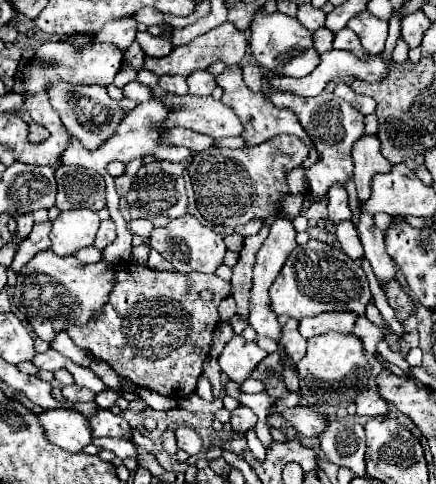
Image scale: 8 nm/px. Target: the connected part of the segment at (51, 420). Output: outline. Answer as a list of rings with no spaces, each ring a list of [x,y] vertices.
[[[46,409],[38,415],[46,439],[54,445],[78,453],[92,443],[88,419],[74,409]]]

